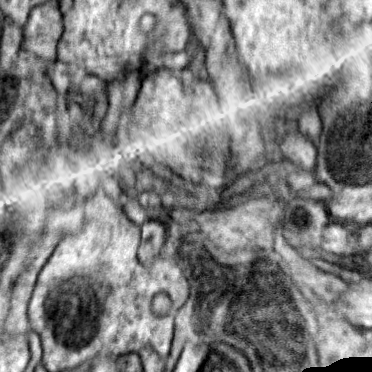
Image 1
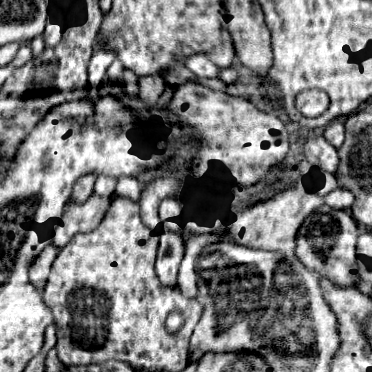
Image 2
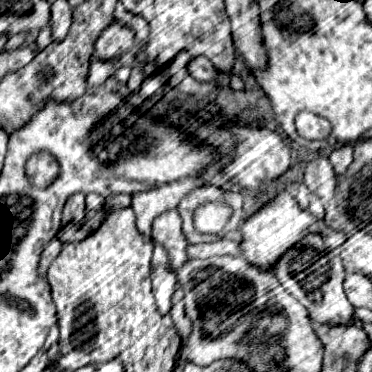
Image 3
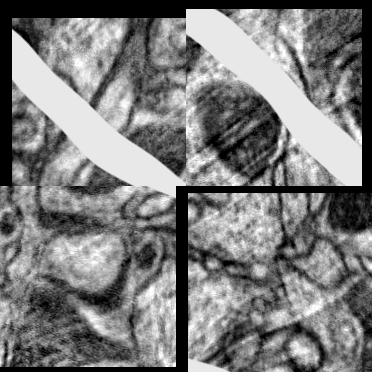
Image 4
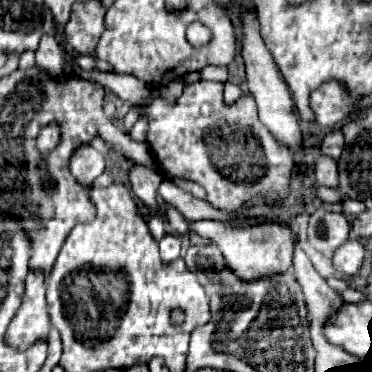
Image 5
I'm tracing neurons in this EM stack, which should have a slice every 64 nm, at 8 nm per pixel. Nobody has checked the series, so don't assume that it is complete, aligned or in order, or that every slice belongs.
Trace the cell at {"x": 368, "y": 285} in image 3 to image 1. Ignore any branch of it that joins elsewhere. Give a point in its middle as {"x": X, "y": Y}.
{"x": 335, "y": 241}

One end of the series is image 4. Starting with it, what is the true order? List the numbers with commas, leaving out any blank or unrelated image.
4, 5, 1, 2, 3

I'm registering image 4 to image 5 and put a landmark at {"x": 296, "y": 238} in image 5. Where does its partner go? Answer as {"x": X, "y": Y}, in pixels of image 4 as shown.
{"x": 31, "y": 233}

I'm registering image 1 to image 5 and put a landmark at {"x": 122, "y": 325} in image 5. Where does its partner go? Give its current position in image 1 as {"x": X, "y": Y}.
{"x": 108, "y": 318}

